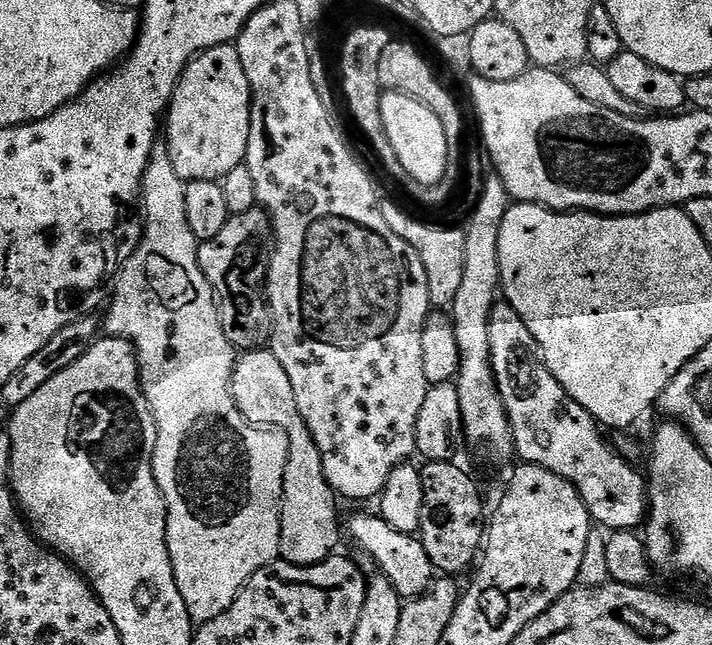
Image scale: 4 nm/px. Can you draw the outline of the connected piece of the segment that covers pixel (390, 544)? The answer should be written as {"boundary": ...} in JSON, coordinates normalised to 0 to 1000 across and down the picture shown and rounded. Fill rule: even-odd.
{"boundary":[[[506,794],[486,806],[486,831],[506,848],[504,854],[527,871],[535,891],[548,896],[548,909],[559,915],[563,932],[583,930],[597,922],[610,904],[610,882],[598,859],[598,847],[593,847],[588,829],[565,822],[553,822],[548,809],[542,809],[532,797],[522,800],[517,794]]]}

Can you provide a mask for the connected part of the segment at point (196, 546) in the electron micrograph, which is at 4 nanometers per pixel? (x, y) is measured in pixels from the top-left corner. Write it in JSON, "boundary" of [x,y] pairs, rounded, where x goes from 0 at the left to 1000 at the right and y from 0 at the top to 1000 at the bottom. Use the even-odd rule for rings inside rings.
{"boundary":[[[221,226],[213,236],[213,248],[202,271],[199,371],[190,391],[174,408],[169,426],[162,436],[163,454],[159,459],[156,454],[154,470],[150,473],[150,478],[153,476],[152,491],[149,488],[145,491],[143,509],[150,519],[170,521],[174,527],[183,527],[185,535],[191,538],[191,558],[197,564],[197,597],[205,611],[205,623],[216,642],[216,654],[219,656],[219,690],[213,712],[213,733],[236,786],[233,834],[239,853],[239,871],[244,878],[244,896],[250,902],[250,921],[256,921],[256,933],[261,933],[261,946],[268,952],[271,963],[277,969],[282,969],[291,966],[292,961],[306,958],[334,927],[338,915],[348,907],[350,896],[393,862],[393,778],[399,774],[404,676],[390,664],[354,657],[331,633],[331,625],[326,616],[326,577],[331,571],[334,546],[326,538],[326,532],[320,529],[312,512],[309,479],[303,468],[303,459],[298,454],[295,437],[287,429],[281,417],[278,374],[267,357],[267,344],[261,344],[260,284],[260,279],[250,276],[250,264],[244,264],[244,251],[239,251],[235,228]]]}

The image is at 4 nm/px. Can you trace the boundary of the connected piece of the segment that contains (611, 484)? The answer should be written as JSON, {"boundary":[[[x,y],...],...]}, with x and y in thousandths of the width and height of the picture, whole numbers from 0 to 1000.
{"boundary":[[[698,468],[688,487],[688,552],[691,578],[697,588],[697,603],[708,625],[708,634],[719,668],[719,693],[726,709],[739,719],[761,722],[772,729],[772,735],[784,735],[784,741],[795,741],[812,760],[823,791],[833,808],[844,820],[860,825],[886,825],[906,811],[910,797],[910,752],[903,730],[899,732],[883,715],[848,684],[850,671],[837,650],[820,634],[778,586],[778,580],[751,550],[740,552],[742,540],[753,540],[753,526],[744,512],[739,512],[739,499],[728,493],[728,481],[712,468]]]}

